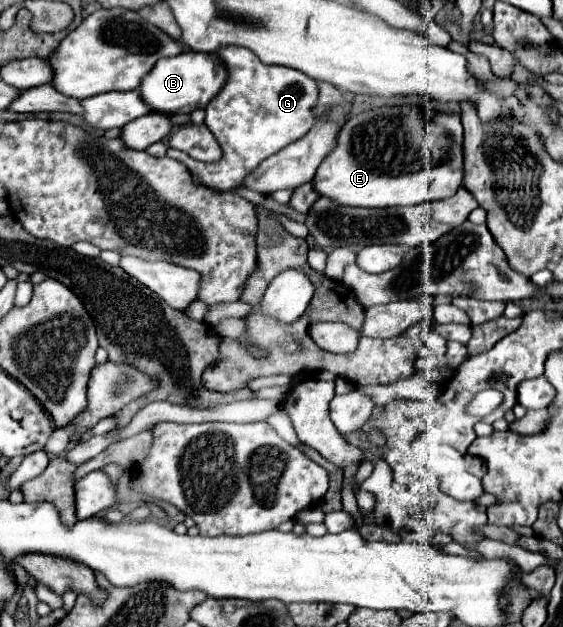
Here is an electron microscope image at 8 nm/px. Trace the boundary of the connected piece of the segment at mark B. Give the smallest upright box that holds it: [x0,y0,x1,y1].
[139,51,225,115]

